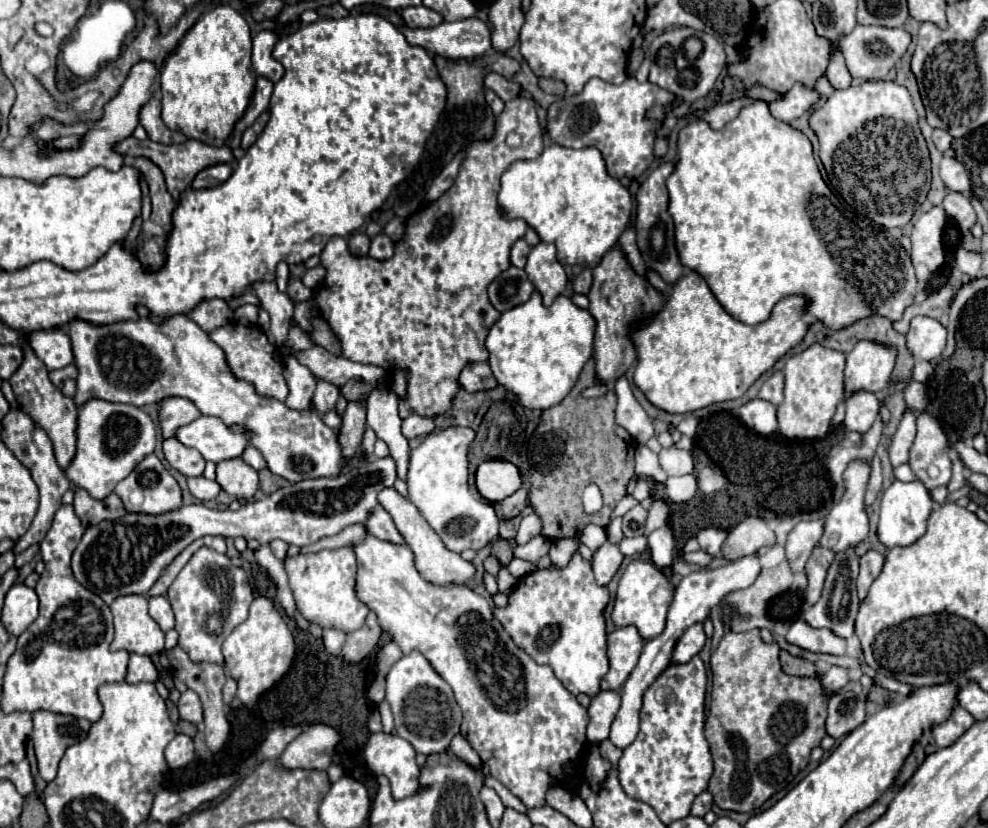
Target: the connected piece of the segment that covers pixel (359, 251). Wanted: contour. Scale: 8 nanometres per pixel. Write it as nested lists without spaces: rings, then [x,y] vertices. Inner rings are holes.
[[[354,233],[348,237],[348,247],[350,247],[350,253],[356,255],[356,257],[362,257],[362,255],[368,255],[368,249],[370,249],[370,239],[366,233]]]

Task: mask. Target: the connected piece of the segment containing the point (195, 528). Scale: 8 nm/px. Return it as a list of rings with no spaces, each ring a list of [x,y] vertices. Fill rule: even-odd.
[[[388,455],[384,459],[374,457],[346,475],[292,483],[264,499],[246,501],[238,511],[214,511],[206,505],[184,505],[164,515],[126,513],[122,519],[102,521],[98,527],[88,527],[84,531],[82,541],[72,553],[72,573],[80,585],[110,605],[120,595],[146,593],[158,581],[164,567],[198,537],[244,537],[256,539],[258,543],[282,539],[288,545],[304,547],[326,535],[336,535],[348,525],[364,523],[374,507],[378,507],[376,495],[386,487],[394,487],[394,481],[396,461]]]

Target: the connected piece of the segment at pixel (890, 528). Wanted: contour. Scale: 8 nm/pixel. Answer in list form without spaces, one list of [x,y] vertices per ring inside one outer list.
[[[894,481],[882,495],[882,507],[880,507],[880,523],[878,523],[878,537],[886,547],[896,545],[910,545],[916,539],[920,539],[926,533],[926,521],[932,511],[932,497],[930,491],[924,487],[922,481]]]

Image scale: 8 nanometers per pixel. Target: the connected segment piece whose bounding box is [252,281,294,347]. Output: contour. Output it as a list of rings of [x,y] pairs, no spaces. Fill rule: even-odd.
[[[274,281],[256,283],[256,285],[252,285],[252,289],[260,297],[262,307],[270,315],[270,329],[266,331],[268,341],[274,347],[282,347],[288,339],[290,321],[292,321],[292,313],[294,313],[294,303],[290,301],[290,297],[286,293],[280,293],[276,289]]]

